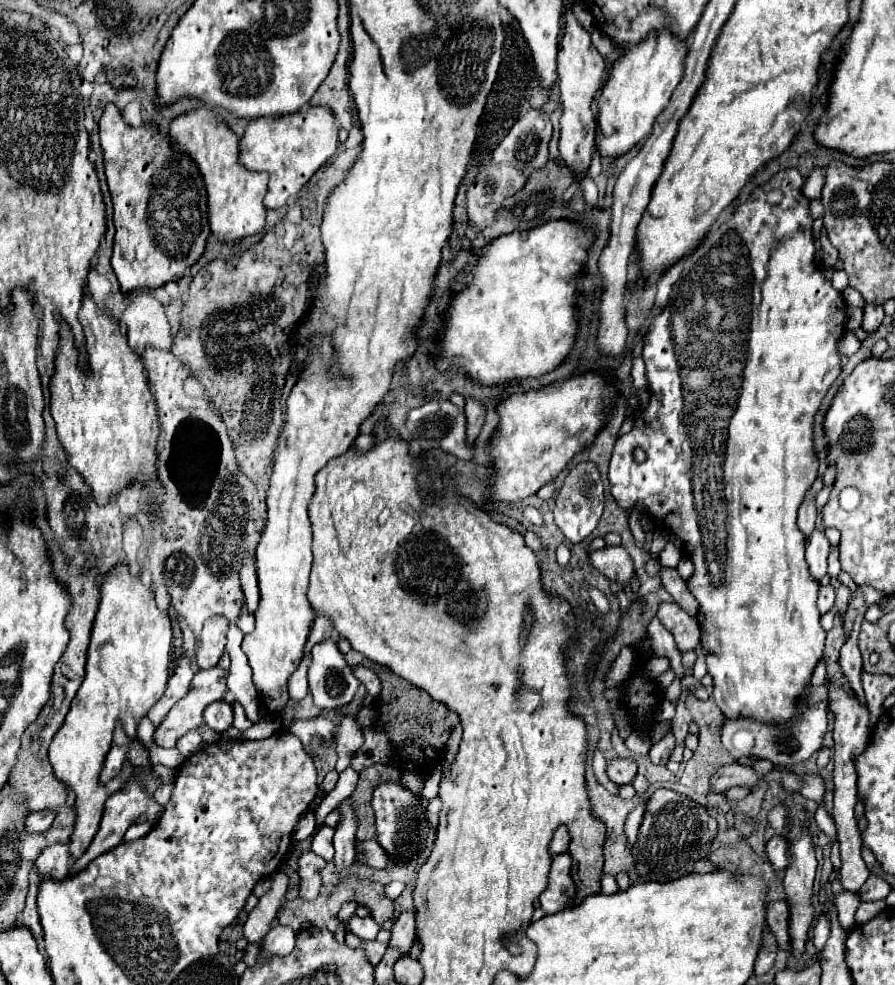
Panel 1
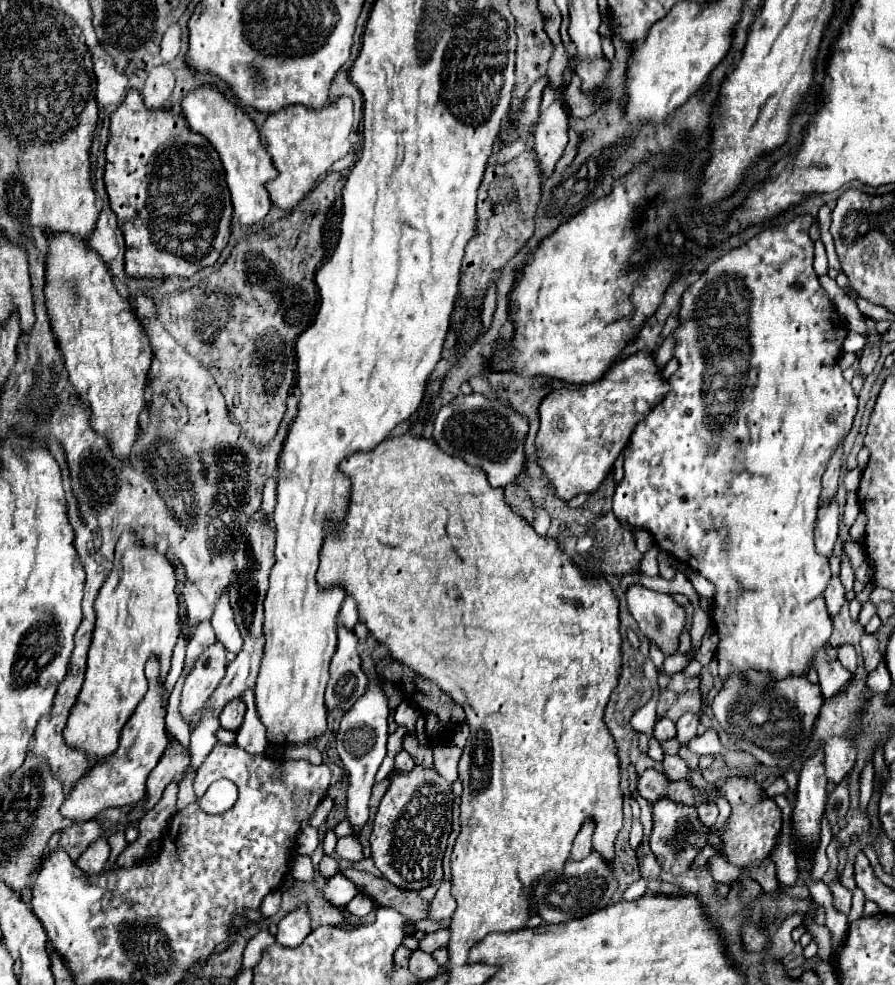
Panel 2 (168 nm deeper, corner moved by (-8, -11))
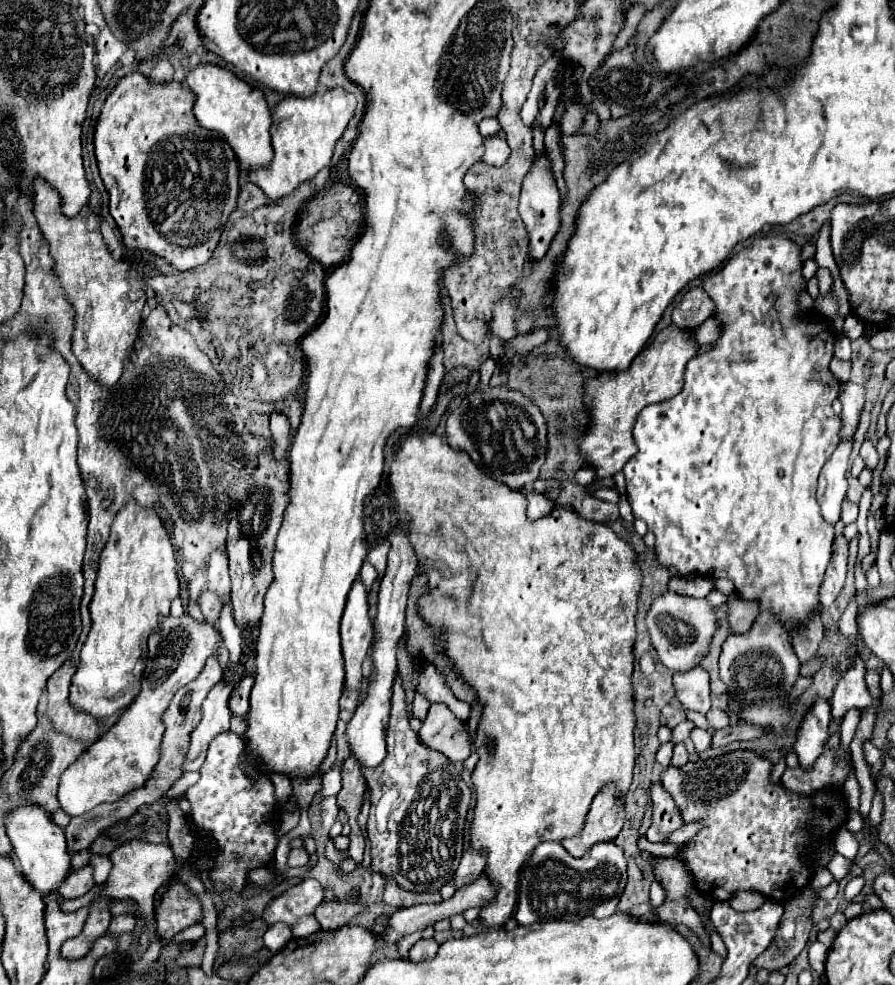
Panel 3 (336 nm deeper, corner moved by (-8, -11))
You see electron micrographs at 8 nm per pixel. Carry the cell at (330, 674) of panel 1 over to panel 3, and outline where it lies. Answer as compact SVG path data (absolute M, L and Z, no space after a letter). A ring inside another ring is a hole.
M360 578L354 582L342 616L342 652L346 662L346 688L358 690L362 680L362 662L374 638L374 624L368 614L366 586Z

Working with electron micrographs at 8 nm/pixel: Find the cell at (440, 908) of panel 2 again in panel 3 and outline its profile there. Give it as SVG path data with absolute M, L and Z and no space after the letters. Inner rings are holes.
M466 848L460 860L460 866L456 870L456 876L454 876L454 886L462 888L464 884L474 882L484 872L484 866L486 866L486 850Z

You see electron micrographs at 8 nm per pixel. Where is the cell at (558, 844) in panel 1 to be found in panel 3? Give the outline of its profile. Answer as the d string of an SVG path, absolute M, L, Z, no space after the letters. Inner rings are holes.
M604 786L592 800L584 828L574 838L564 838L560 844L576 858L584 856L592 844L614 840L624 826L624 800L618 798L614 786Z

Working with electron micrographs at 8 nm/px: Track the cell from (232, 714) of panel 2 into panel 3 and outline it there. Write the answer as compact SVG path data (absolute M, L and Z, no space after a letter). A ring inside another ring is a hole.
M244 674L240 682L234 686L230 696L230 710L234 716L246 716L248 714L248 698L254 684L254 674Z

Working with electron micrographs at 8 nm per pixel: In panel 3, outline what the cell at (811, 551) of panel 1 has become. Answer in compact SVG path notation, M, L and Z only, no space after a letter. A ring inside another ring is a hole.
M844 438L836 446L830 460L824 464L818 484L818 502L822 508L822 516L826 522L836 524L840 520L840 506L848 490L846 472L848 472L848 456L852 452L854 438Z

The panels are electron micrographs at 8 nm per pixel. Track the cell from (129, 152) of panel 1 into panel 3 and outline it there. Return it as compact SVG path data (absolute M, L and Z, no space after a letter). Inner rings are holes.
M134 72L120 78L110 92L94 130L100 176L110 194L110 214L122 232L124 246L150 250L182 272L208 262L240 192L240 166L234 150L218 132L198 126L192 108L194 94L186 84L176 80L160 84Z

